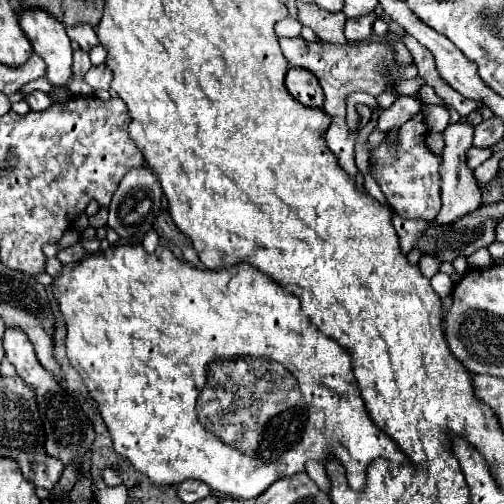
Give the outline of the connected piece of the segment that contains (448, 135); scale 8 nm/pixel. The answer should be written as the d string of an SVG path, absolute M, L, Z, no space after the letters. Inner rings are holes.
M468 122L450 124L444 130L446 146L444 146L444 152L440 154L440 158L442 158L442 162L440 162L442 210L434 220L436 224L450 224L450 222L458 220L460 216L464 216L464 214L468 214L480 206L480 188L472 176L472 170L466 164L466 150L472 146L472 132L474 132L474 126L470 126Z

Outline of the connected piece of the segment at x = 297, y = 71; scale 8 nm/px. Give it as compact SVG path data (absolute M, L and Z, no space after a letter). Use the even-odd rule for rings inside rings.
M290 68L286 74L286 88L304 106L310 108L322 108L324 104L324 92L320 90L320 84L316 82L316 76L302 68Z

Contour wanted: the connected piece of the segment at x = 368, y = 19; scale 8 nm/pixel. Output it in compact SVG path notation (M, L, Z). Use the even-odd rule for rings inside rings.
M368 14L368 16L360 16L360 18L348 18L344 24L344 34L346 40L354 42L354 40L364 40L372 34L372 24L374 24L376 16Z

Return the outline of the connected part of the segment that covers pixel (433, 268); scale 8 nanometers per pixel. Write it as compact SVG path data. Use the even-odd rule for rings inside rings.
M424 256L424 258L418 262L418 268L420 268L420 272L422 272L426 278L432 278L432 276L438 272L438 264L440 264L438 258L434 258L434 256Z

